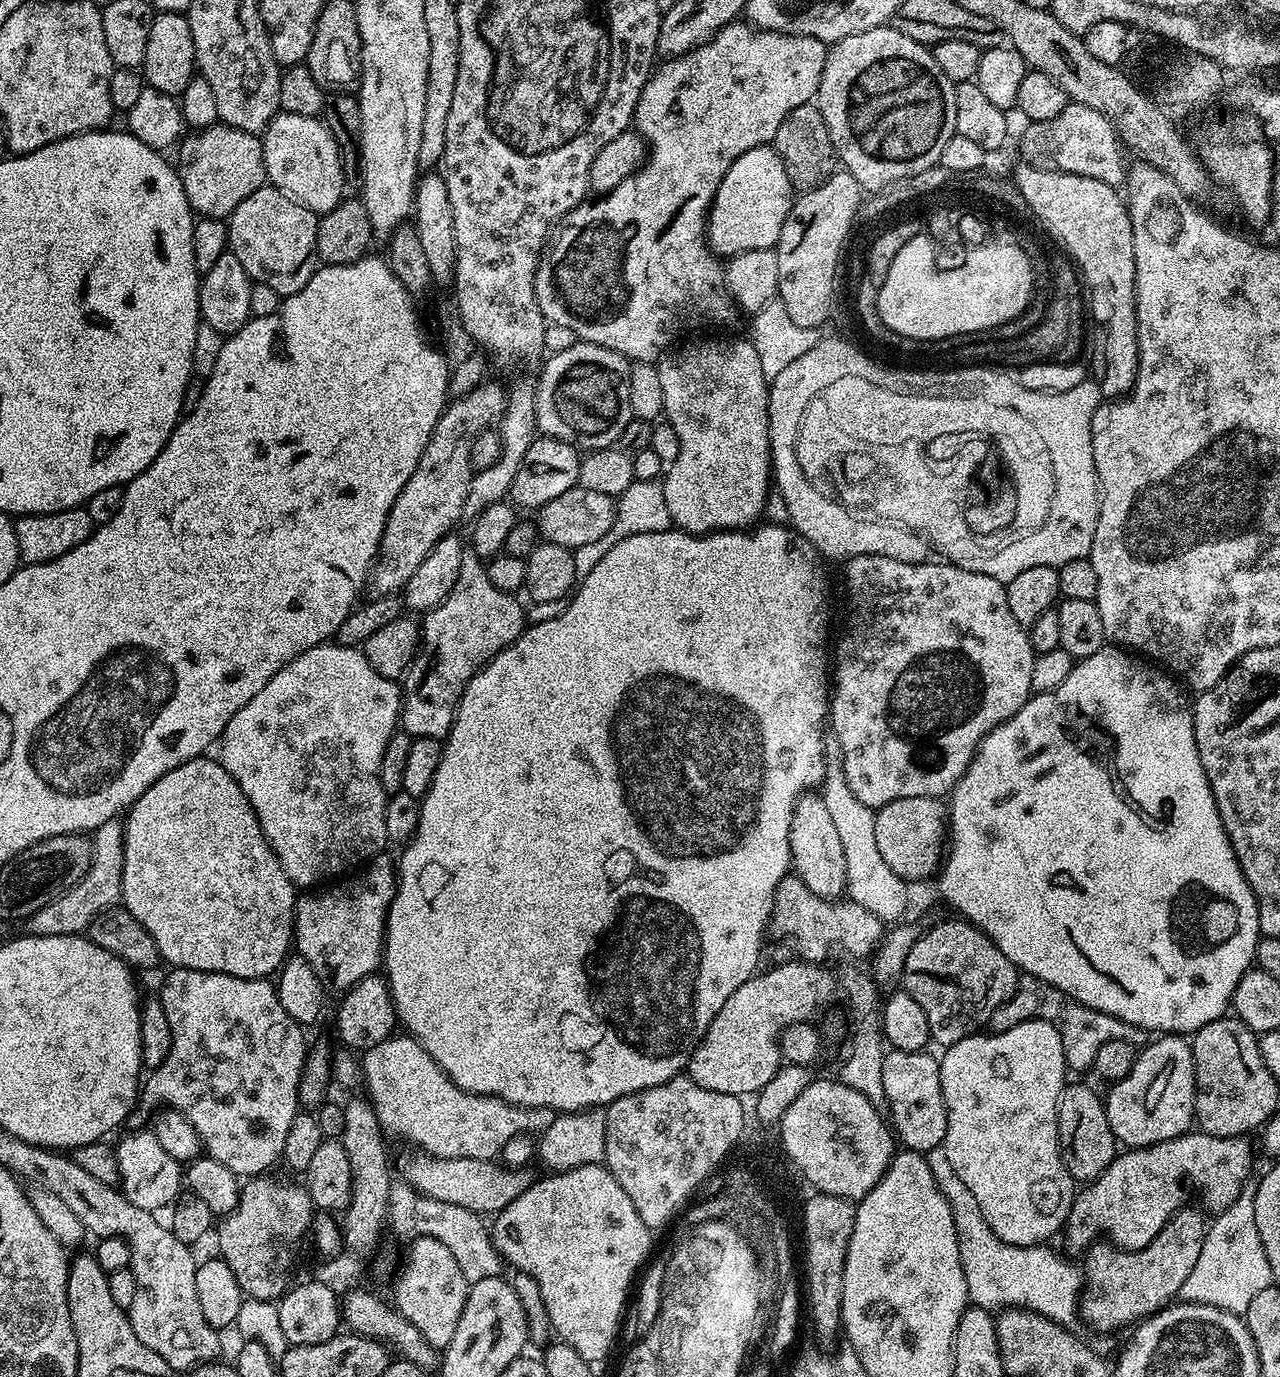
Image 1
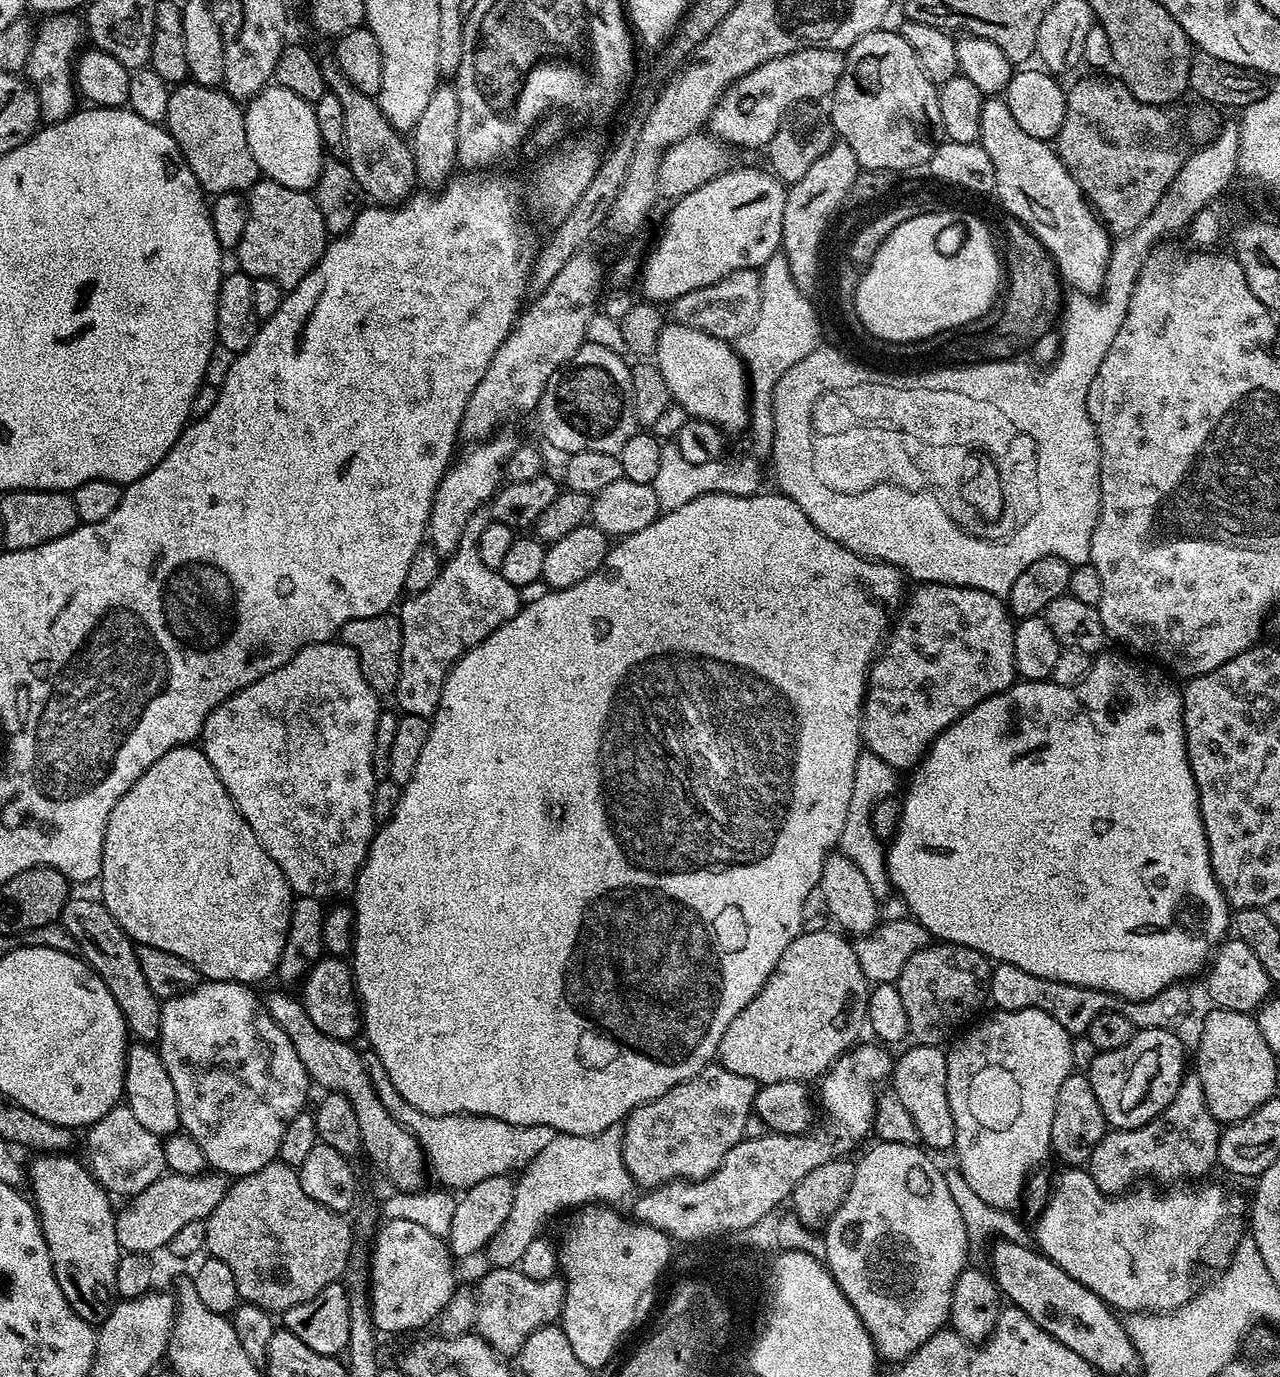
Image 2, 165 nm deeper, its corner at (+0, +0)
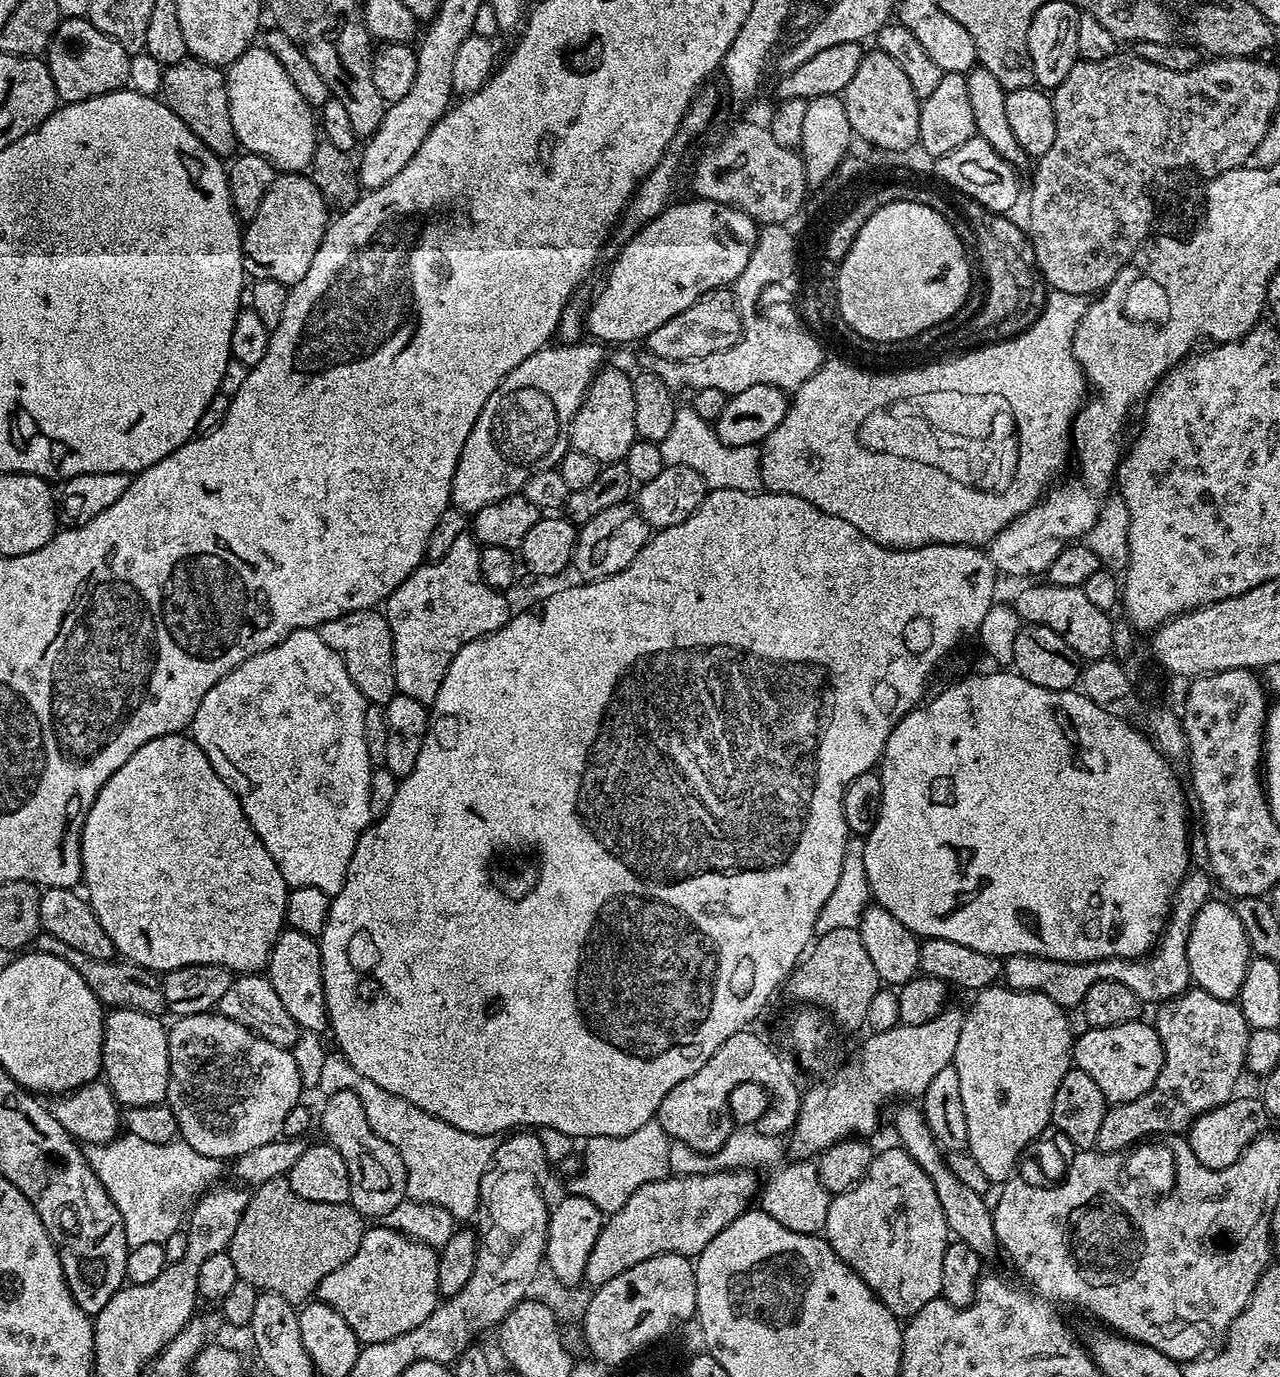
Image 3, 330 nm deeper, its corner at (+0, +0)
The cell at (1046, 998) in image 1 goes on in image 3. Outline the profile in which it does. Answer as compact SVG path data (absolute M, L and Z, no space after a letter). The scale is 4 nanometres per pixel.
M1189 871L1180 884L1171 909L1166 917L1166 923L1155 941L1151 953L1143 958L1121 958L1119 960L1091 960L1090 962L1062 962L1054 958L1014 954L1005 956L1002 960L1002 980L1007 987L1015 992L1037 992L1046 994L1050 1002L1059 1008L1079 1008L1084 1003L1086 993L1094 982L1122 982L1133 994L1145 1002L1163 1002L1181 996L1192 984L1190 966L1186 958L1186 946L1192 920L1198 914L1204 903L1213 895L1213 881L1209 873Z

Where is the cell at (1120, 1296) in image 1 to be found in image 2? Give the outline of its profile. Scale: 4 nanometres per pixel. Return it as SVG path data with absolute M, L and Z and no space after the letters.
M1194 1074L1185 1075L1180 1089L1175 1098L1146 1126L1137 1128L1112 1128L1105 1131L1104 1137L1094 1146L1090 1154L1086 1171L1092 1175L1098 1190L1106 1194L1123 1194L1133 1187L1143 1176L1153 1176L1156 1180L1168 1180L1164 1182L1192 1182L1195 1176L1204 1176L1213 1167L1217 1167L1220 1155L1218 1146L1220 1145L1220 1134L1222 1125L1219 1120L1210 1114L1206 1094L1202 1090L1202 1082Z

